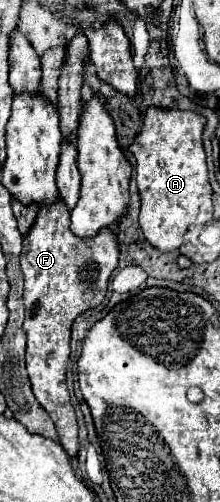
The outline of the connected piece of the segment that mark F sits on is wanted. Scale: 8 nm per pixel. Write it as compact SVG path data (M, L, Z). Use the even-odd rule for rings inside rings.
M61 199L49 207L39 207L39 215L23 239L21 271L25 277L25 323L27 333L27 371L33 393L53 419L59 443L69 459L77 457L77 419L65 383L73 321L97 307L107 295L107 283L117 267L119 249L111 229L103 229L95 239L77 239L69 229L69 211Z

